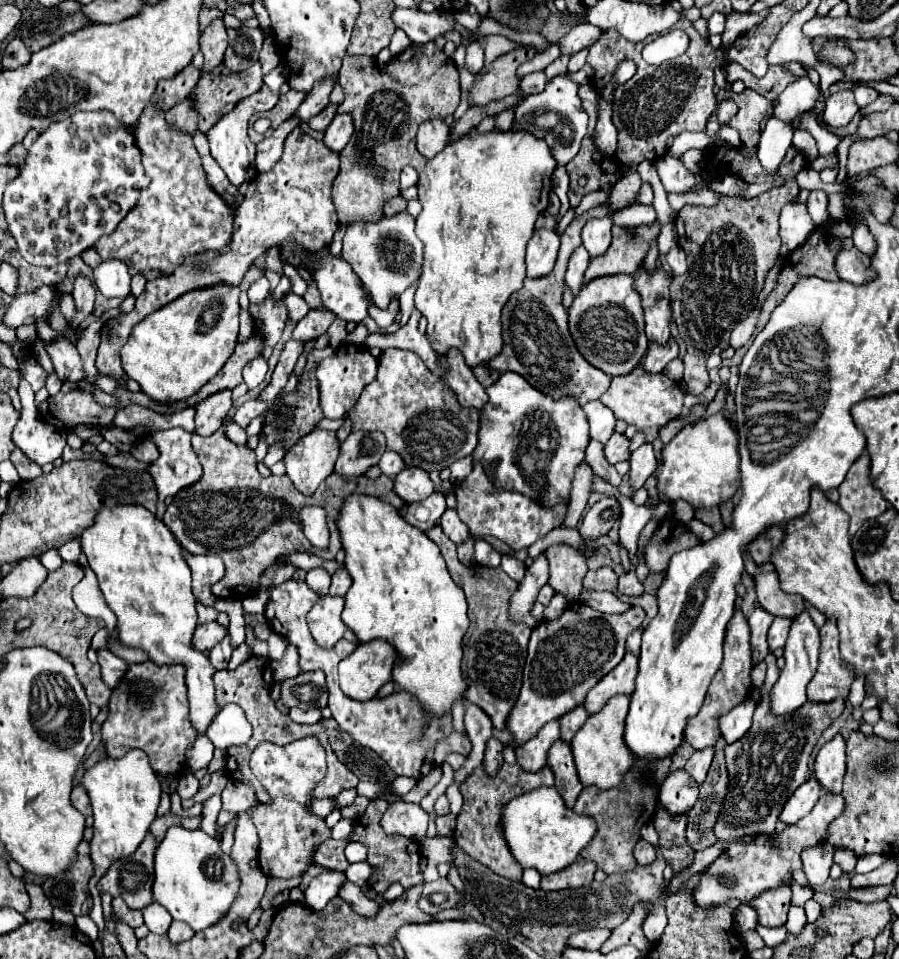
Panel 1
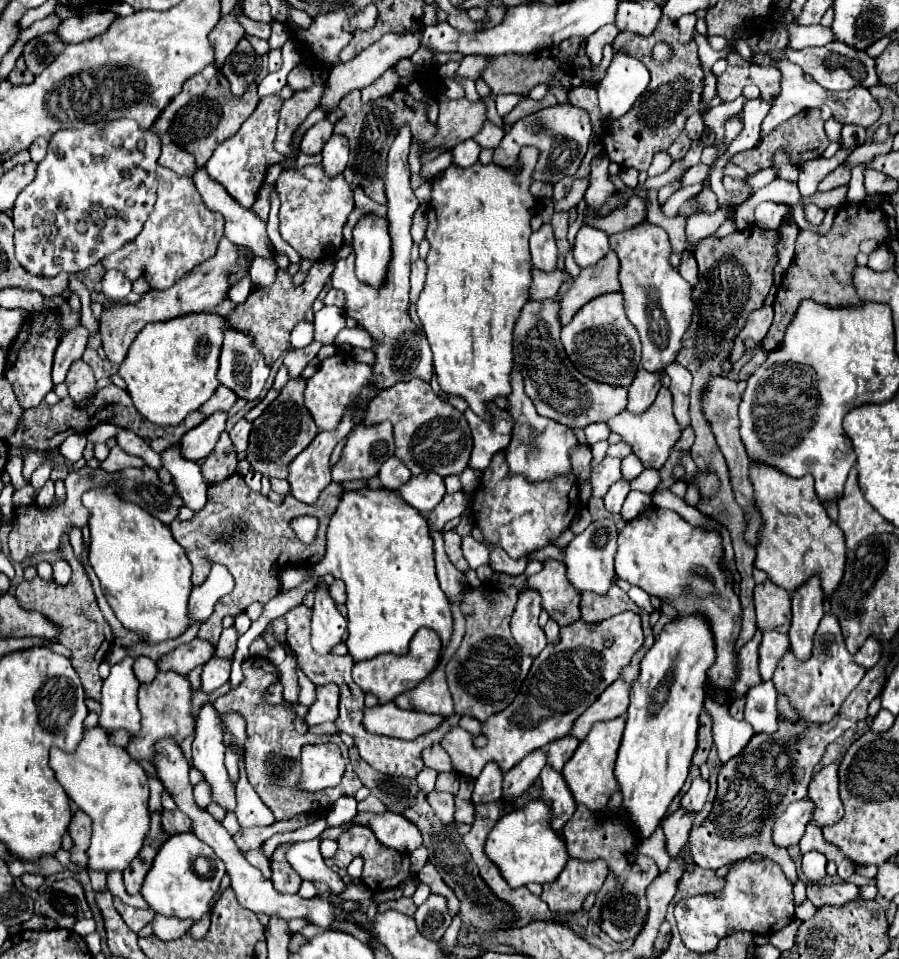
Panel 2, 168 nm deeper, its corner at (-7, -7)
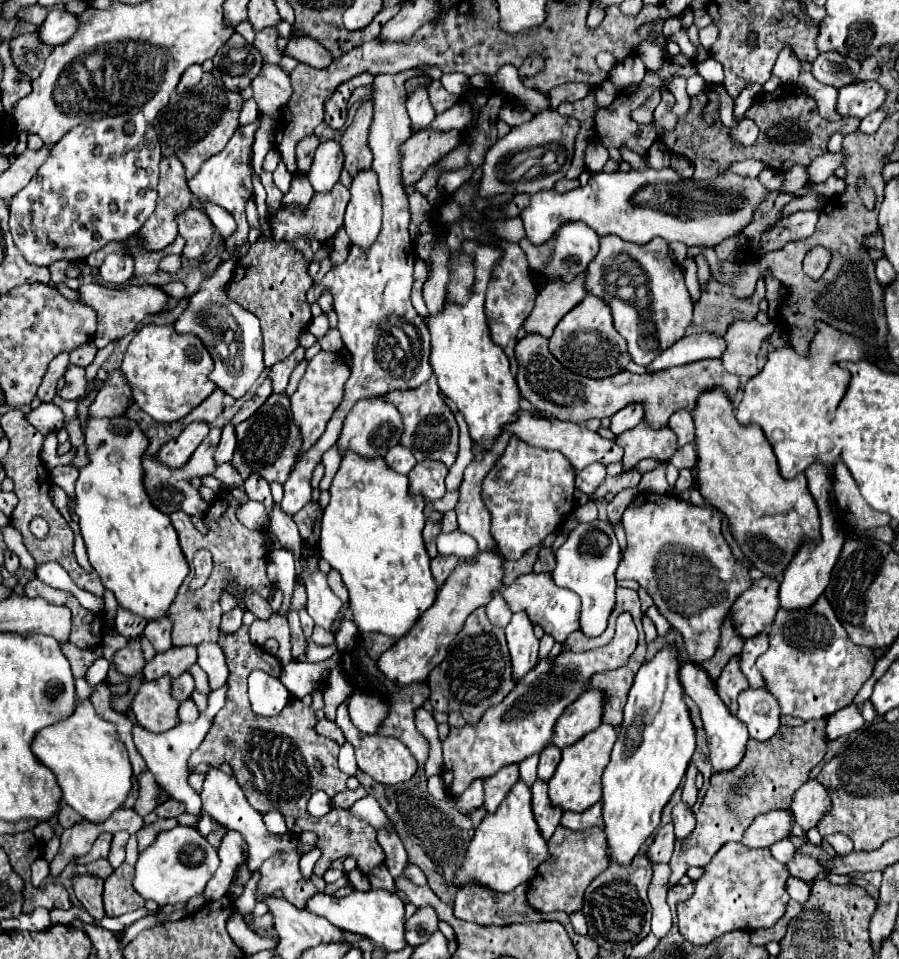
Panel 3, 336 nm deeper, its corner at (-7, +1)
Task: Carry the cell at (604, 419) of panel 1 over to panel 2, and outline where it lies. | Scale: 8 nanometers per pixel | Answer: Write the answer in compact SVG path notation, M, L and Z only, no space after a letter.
M596 422L596 424L586 426L584 428L584 434L586 434L588 444L592 446L592 444L596 444L600 440L608 440L608 436L612 434L612 430L610 430L610 426L606 422Z

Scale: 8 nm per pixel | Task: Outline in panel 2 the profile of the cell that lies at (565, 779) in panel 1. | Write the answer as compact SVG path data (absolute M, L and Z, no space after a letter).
M544 766L540 772L540 784L542 784L542 802L546 802L552 808L552 828L562 830L564 824L572 818L576 810L576 800L572 800L572 792L568 792L568 786L564 784L562 772L556 772L554 768Z

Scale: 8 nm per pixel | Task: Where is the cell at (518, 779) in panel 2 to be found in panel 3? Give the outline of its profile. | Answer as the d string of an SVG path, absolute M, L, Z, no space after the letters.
M510 764L510 766L504 766L500 772L496 772L494 776L486 778L484 780L484 808L486 812L496 812L496 808L500 806L500 802L506 798L508 790L516 784L518 780L518 766L516 764Z

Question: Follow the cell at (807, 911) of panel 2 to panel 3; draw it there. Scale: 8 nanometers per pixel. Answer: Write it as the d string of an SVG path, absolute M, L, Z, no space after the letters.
M788 878L788 886L786 886L786 892L790 894L790 898L794 898L794 900L798 900L800 904L804 904L806 900L808 900L808 896L810 896L810 886L804 882L804 880L800 880L800 878Z

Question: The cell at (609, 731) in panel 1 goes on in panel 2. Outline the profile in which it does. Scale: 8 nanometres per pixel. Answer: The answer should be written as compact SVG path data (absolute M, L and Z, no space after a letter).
M624 716L594 724L592 730L588 732L588 736L576 748L574 756L562 768L564 780L566 780L568 788L574 794L574 800L578 804L586 804L594 812L604 810L610 796L618 790L616 776L614 776L614 766L616 766L616 752L618 752L620 740L622 740L622 732L624 732Z

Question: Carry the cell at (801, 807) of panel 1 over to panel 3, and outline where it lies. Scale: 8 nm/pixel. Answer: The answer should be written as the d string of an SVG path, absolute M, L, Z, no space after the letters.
M774 810L762 816L756 816L752 824L746 828L740 844L748 850L752 848L768 848L776 840L790 836L792 814L788 810Z

